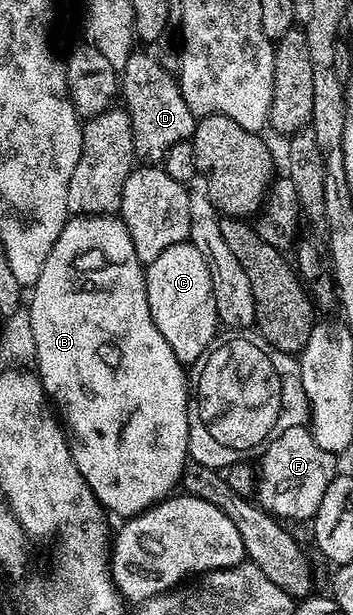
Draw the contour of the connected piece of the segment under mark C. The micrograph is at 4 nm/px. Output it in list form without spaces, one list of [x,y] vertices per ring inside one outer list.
[[[188,240],[180,244],[172,244],[172,248],[164,248],[164,252],[156,256],[156,260],[149,262],[145,271],[148,308],[152,312],[152,320],[156,320],[156,328],[160,328],[160,334],[168,340],[168,344],[172,344],[172,350],[183,364],[199,361],[202,353],[214,341],[220,330],[212,276],[200,248],[196,248]]]

